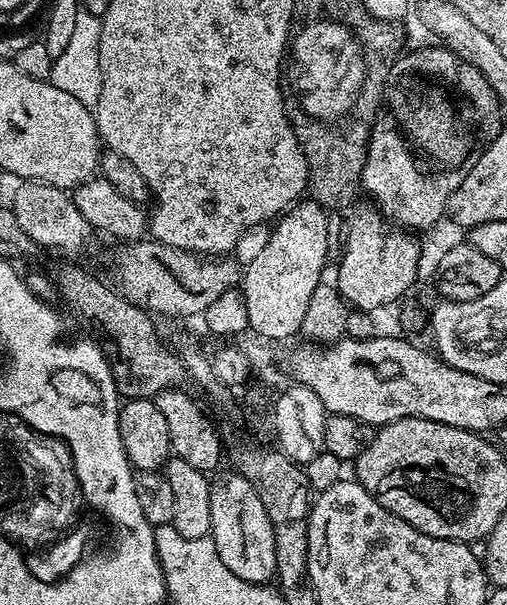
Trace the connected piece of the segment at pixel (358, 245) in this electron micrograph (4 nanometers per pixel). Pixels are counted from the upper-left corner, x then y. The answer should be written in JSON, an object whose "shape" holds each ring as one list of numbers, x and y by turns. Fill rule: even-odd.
{"shape":[[369,204,366,205,360,206,350,217,346,246,336,264,336,272,338,293,347,306,358,311,375,311,400,300,419,280,417,263,421,244,413,232,387,223]]}

